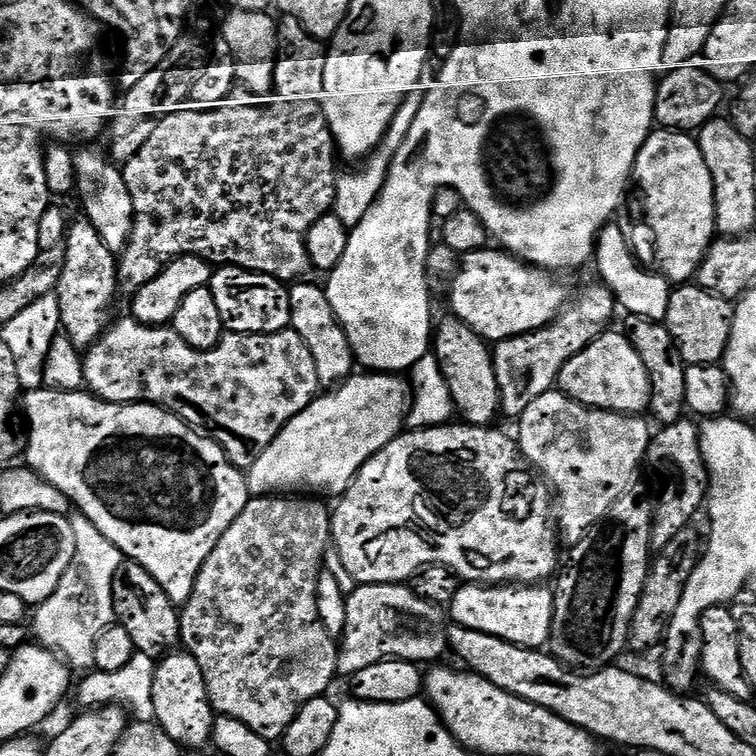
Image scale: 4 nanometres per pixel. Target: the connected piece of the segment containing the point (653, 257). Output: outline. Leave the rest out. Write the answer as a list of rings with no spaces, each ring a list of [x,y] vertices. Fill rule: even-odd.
[[[653,130],[636,159],[634,184],[640,187],[644,195],[644,220],[648,223],[648,244],[637,243],[634,248],[637,260],[645,266],[651,266],[673,285],[689,283],[700,269],[708,247],[717,235],[714,182],[710,166],[706,166],[706,158],[700,149],[699,139],[687,132]]]

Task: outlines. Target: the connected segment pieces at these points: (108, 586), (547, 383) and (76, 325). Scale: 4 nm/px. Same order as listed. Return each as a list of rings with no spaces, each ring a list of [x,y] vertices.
[[[74,512],[69,515],[69,520],[74,530],[74,556],[54,594],[35,609],[35,639],[43,647],[59,653],[73,669],[88,670],[94,665],[94,642],[98,634],[102,634],[116,618],[112,587],[114,574],[123,564],[124,557],[84,515]]]
[[[602,282],[595,283],[585,290],[581,300],[573,299],[545,328],[499,341],[495,345],[492,361],[500,387],[500,411],[505,417],[518,418],[526,406],[530,406],[530,402],[553,391],[557,387],[562,366],[566,366],[574,354],[582,354],[590,342],[613,327],[612,319],[618,313],[616,295]]]
[[[87,217],[78,218],[69,223],[66,239],[62,245],[64,270],[56,287],[55,295],[58,298],[58,306],[61,308],[60,327],[63,335],[68,336],[76,348],[87,350],[95,346],[110,327],[108,315],[111,314],[112,307],[116,304],[116,292],[118,293],[118,256],[117,253],[110,250],[110,246],[106,246],[106,242],[102,242],[101,234]]]

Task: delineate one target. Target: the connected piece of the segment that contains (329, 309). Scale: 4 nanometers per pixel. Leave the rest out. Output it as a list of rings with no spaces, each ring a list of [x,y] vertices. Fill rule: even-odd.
[[[296,282],[290,288],[290,306],[292,307],[291,331],[297,332],[310,346],[310,354],[314,354],[314,366],[318,366],[318,378],[321,385],[339,386],[353,375],[354,357],[352,347],[346,338],[346,330],[341,326],[340,319],[334,314],[334,306],[330,306],[330,298],[323,287],[316,284]]]

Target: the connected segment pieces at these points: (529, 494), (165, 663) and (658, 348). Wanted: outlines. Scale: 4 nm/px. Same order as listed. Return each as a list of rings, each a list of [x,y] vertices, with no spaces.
[[[449,422],[443,427],[430,427],[424,429],[405,430],[396,436],[388,443],[385,448],[378,450],[378,454],[371,456],[367,462],[362,466],[362,470],[352,480],[352,485],[345,490],[345,492],[339,497],[340,500],[331,509],[330,515],[332,518],[332,538],[330,541],[331,547],[336,548],[338,555],[342,558],[342,563],[346,566],[346,570],[350,570],[350,574],[354,574],[357,585],[362,584],[399,584],[401,582],[411,581],[412,575],[414,575],[418,569],[424,568],[427,564],[441,564],[446,566],[452,572],[455,572],[460,577],[461,581],[471,582],[474,584],[515,584],[517,586],[540,586],[552,576],[552,571],[556,568],[556,540],[558,544],[558,532],[554,527],[554,496],[550,491],[549,485],[545,483],[543,479],[536,478],[536,481],[532,481],[533,473],[530,471],[530,465],[525,460],[524,455],[520,453],[520,445],[515,439],[512,440],[504,432],[499,432],[496,426],[477,426],[475,424],[466,424],[463,422]]]
[[[173,650],[156,664],[153,682],[155,723],[184,750],[200,748],[212,739],[214,713],[202,678],[202,666],[187,650]]]
[[[628,316],[625,321],[625,324],[622,325],[623,331],[626,333],[628,341],[634,346],[634,350],[638,350],[638,354],[650,374],[652,397],[650,398],[648,407],[650,409],[651,419],[653,421],[656,419],[658,422],[657,425],[660,426],[673,424],[674,422],[685,419],[688,406],[686,402],[686,365],[682,354],[678,354],[678,346],[674,342],[674,338],[670,338],[670,330],[661,321],[647,320],[641,316]]]

